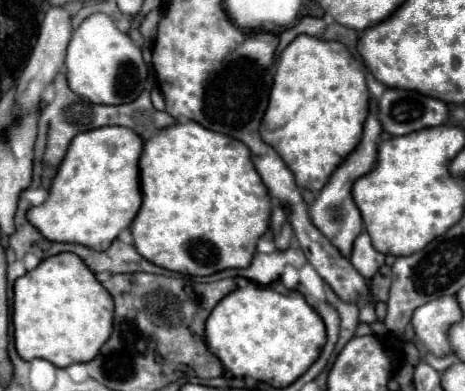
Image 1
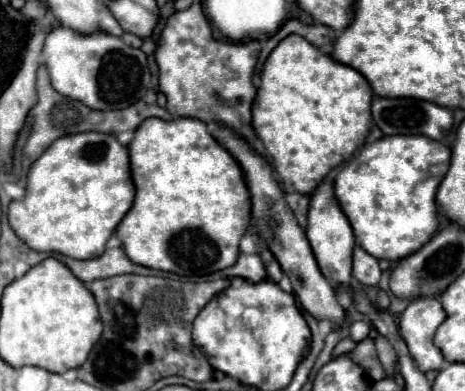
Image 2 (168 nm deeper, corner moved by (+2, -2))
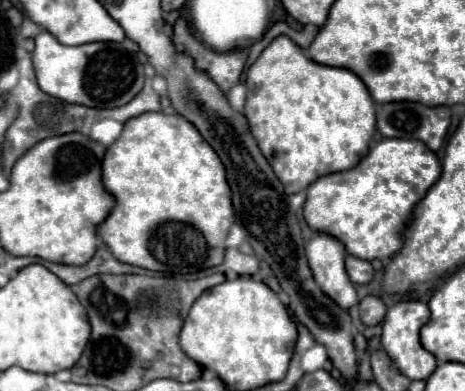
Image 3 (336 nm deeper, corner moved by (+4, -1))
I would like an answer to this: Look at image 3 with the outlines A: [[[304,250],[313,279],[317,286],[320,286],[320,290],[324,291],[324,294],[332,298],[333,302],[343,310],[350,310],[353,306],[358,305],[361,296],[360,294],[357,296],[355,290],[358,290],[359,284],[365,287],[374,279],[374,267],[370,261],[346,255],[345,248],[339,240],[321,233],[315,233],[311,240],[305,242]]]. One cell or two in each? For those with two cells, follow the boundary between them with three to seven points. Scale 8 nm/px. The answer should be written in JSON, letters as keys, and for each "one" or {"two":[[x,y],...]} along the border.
{"A":{"two":[[346,255],[344,257],[346,275],[357,286]]}}

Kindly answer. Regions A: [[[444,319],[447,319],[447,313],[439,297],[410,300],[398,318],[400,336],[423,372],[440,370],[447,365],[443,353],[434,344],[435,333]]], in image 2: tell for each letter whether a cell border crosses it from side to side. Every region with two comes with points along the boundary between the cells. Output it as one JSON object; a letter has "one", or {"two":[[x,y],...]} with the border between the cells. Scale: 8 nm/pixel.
{"A":"one"}

